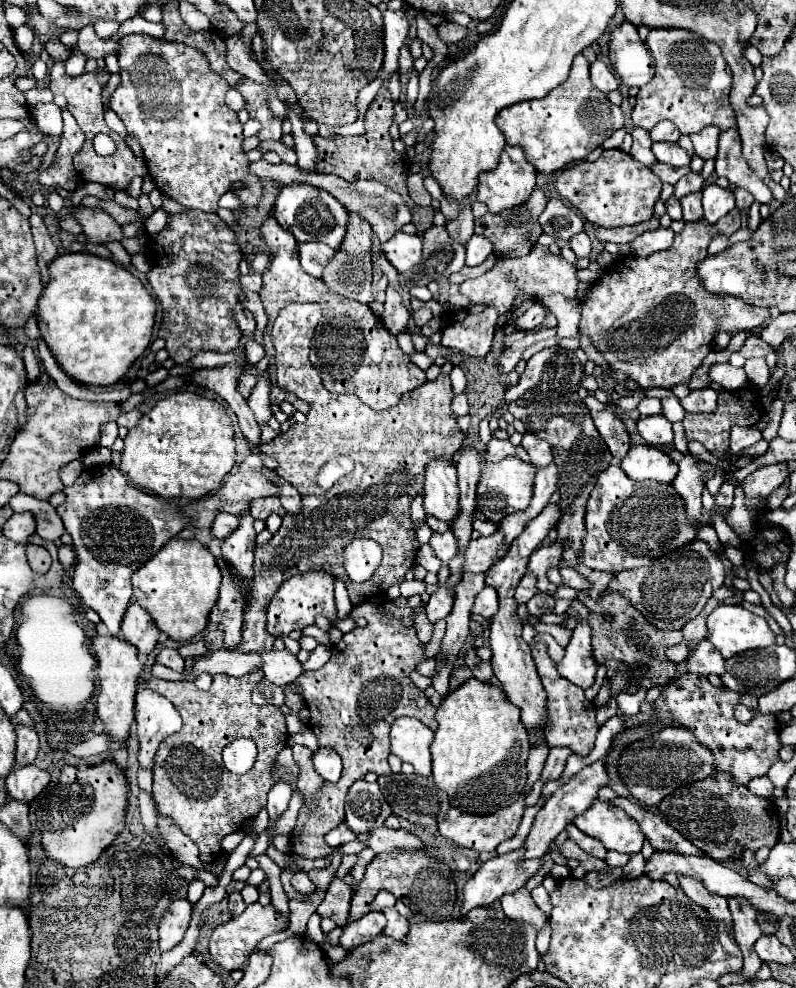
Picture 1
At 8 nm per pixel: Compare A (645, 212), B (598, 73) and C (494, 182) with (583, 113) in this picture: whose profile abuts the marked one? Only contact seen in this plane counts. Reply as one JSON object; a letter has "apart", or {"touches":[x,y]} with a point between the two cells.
{"A":{"touches":[569,164]},"B":{"touches":[592,82]},"C":{"touches":[524,155]}}

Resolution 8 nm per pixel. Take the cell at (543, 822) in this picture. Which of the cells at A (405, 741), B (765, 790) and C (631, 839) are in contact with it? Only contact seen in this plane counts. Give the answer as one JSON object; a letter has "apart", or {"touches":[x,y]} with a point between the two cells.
{"A":"apart","B":"apart","C":{"touches":[583,811]}}

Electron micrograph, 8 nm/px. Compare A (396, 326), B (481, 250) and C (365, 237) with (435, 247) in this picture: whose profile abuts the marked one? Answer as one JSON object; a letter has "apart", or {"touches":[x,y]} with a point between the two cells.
{"A":{"touches":[397,281]},"B":{"touches":[465,255]},"C":"apart"}

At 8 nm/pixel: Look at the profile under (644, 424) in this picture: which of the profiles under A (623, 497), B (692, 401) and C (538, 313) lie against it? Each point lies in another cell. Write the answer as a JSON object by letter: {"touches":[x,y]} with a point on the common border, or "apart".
{"A":"apart","B":"apart","C":"apart"}

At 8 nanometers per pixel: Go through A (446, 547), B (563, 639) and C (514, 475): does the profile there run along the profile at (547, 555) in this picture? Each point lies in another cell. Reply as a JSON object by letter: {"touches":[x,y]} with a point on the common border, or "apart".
{"A":"apart","B":"apart","C":"apart"}

